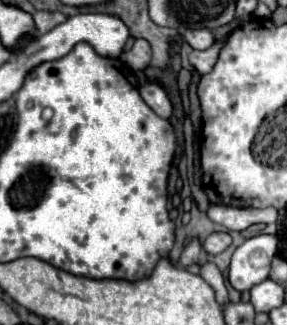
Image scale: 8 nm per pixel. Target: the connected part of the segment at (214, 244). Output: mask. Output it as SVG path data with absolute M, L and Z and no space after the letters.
M212 233L204 241L204 249L206 249L206 253L216 255L216 253L222 253L230 243L232 243L230 233Z

